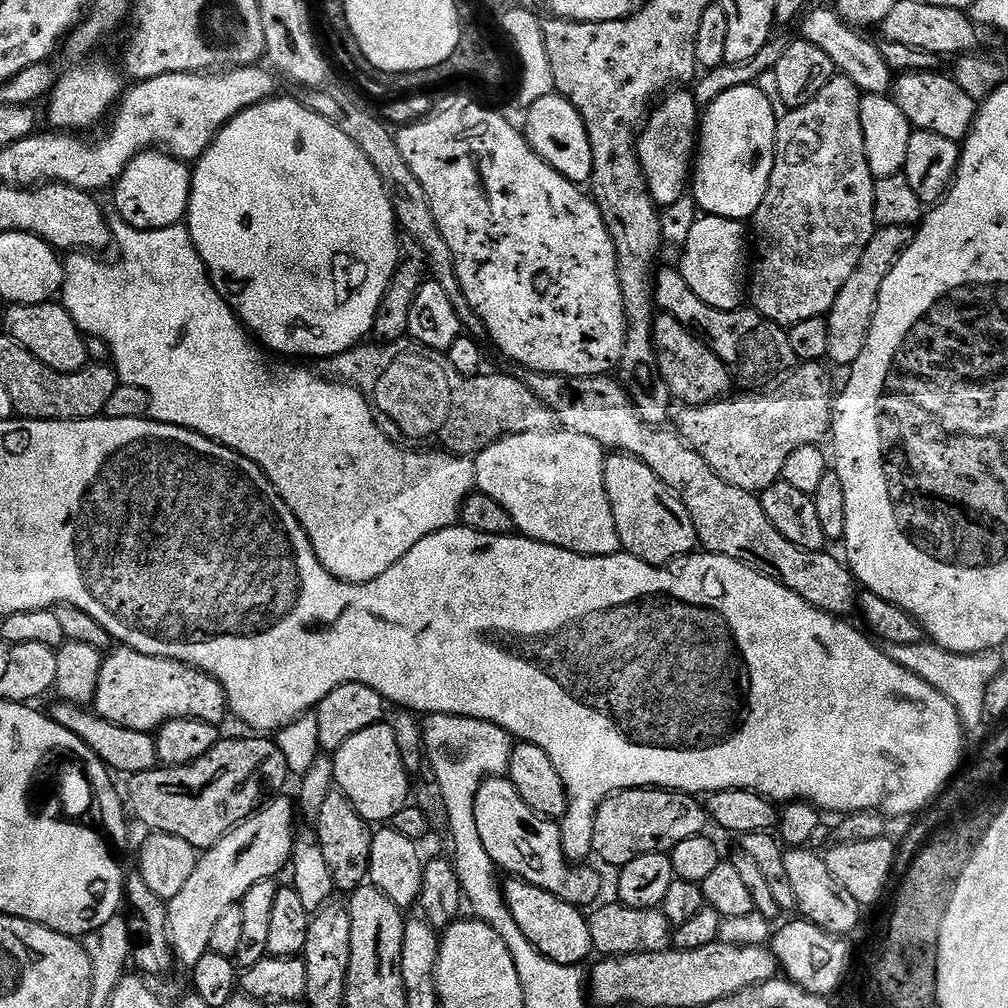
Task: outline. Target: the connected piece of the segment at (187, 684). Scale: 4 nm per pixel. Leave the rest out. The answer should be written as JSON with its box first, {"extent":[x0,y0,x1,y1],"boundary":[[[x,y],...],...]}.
{"extent":[94,646,229,733],"boundary":[[[123,646],[108,652],[100,671],[94,701],[97,716],[130,730],[155,733],[162,725],[178,718],[205,720],[217,726],[229,719],[228,696],[224,688],[207,672],[183,664],[180,660],[163,660]]]}

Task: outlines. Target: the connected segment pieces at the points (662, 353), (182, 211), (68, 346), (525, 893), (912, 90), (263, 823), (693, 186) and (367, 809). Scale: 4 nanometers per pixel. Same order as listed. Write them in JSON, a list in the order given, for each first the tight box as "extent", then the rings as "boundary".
[{"extent":[652,314,734,408],"boundary":[[[660,314],[655,317],[652,342],[659,379],[667,384],[673,397],[676,395],[681,400],[681,405],[690,408],[711,406],[731,393],[728,391],[732,388],[734,376],[728,365],[719,360],[700,337],[683,328],[673,316]]]},{"extent":[114,150,193,230],"boundary":[[[145,150],[124,167],[123,174],[114,185],[116,212],[123,223],[131,228],[151,230],[154,228],[175,228],[188,215],[188,200],[192,196],[193,169],[183,160],[168,155],[163,150]]]},{"extent":[3,303,89,372],"boundary":[[[63,303],[17,304],[7,310],[9,312],[4,316],[3,331],[14,337],[23,348],[30,350],[34,358],[59,372],[81,372],[89,367],[89,341],[74,322],[72,315],[64,309]]]},{"extent":[503,879,593,965],"boundary":[[[509,879],[503,885],[508,908],[516,917],[518,926],[526,938],[543,956],[559,964],[583,965],[588,955],[593,955],[592,935],[588,925],[588,916],[577,905],[568,904],[562,898],[528,884],[524,880]]]},{"extent":[894,72,978,141],"boundary":[[[916,72],[901,80],[899,77],[894,84],[894,99],[902,114],[906,114],[906,118],[912,123],[913,129],[933,132],[942,138],[963,141],[976,121],[978,102],[970,98],[951,75],[935,76],[932,72]]]},{"extent":[167,798,298,966],"boundary":[[[276,798],[267,806],[258,812],[253,812],[247,820],[243,820],[237,828],[231,828],[225,836],[214,847],[207,849],[197,859],[194,874],[186,881],[186,886],[182,886],[182,891],[174,894],[174,898],[167,901],[168,906],[168,935],[172,937],[172,950],[177,961],[180,960],[185,966],[191,966],[198,962],[209,951],[210,934],[214,931],[214,926],[218,923],[218,918],[229,906],[239,904],[241,898],[254,886],[254,882],[262,882],[279,877],[279,872],[283,868],[289,867],[294,841],[298,835],[296,820],[298,821],[298,812],[288,800]]]},{"extent":[690,84,778,222],"boundary":[[[743,84],[726,89],[707,105],[706,115],[698,128],[698,155],[694,160],[694,179],[690,184],[690,192],[696,195],[701,213],[741,222],[751,221],[756,215],[768,189],[776,157],[778,112],[772,109],[773,97],[769,96],[756,84]]]},{"extent":[332,722,410,821],"boundary":[[[381,722],[354,734],[332,756],[335,787],[344,793],[364,820],[395,821],[410,800],[410,773],[403,765],[392,727]]]}]

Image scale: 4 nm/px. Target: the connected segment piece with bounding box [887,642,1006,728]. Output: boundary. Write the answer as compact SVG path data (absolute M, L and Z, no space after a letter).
M932 642L919 644L894 644L887 649L887 654L892 660L899 662L906 669L910 669L916 676L930 682L932 688L936 688L944 696L949 698L957 710L957 715L970 728L978 727L985 712L980 709L986 690L994 678L1005 671L1006 664L999 651L979 653L971 656L962 656L960 653L948 652L941 646Z

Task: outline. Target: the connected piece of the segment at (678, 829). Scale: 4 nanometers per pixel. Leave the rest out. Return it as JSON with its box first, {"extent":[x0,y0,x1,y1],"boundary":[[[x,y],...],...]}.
{"extent":[592,788,710,866],"boundary":[[[629,788],[600,804],[592,827],[592,850],[608,864],[623,866],[647,852],[671,853],[678,842],[699,836],[710,824],[705,805],[695,795],[663,788]]]}

